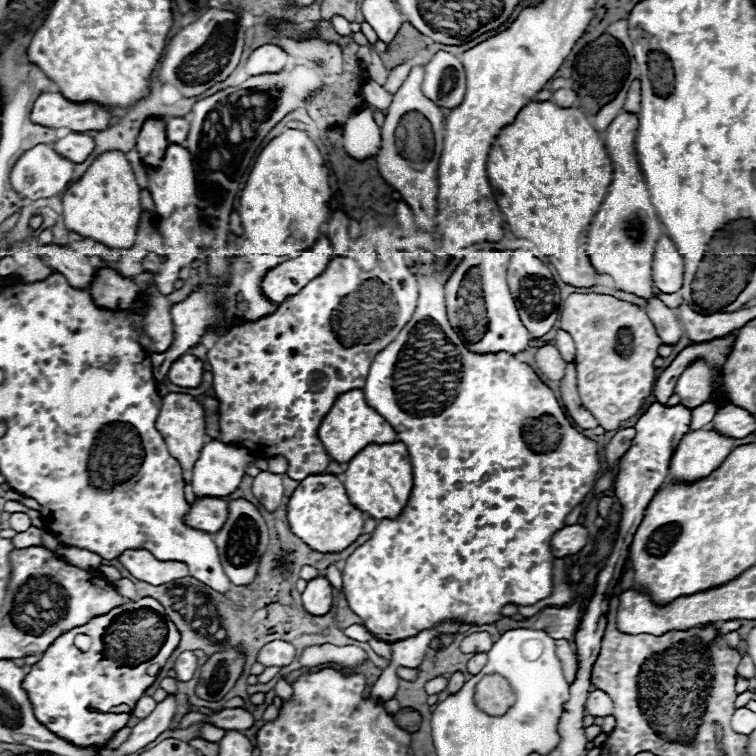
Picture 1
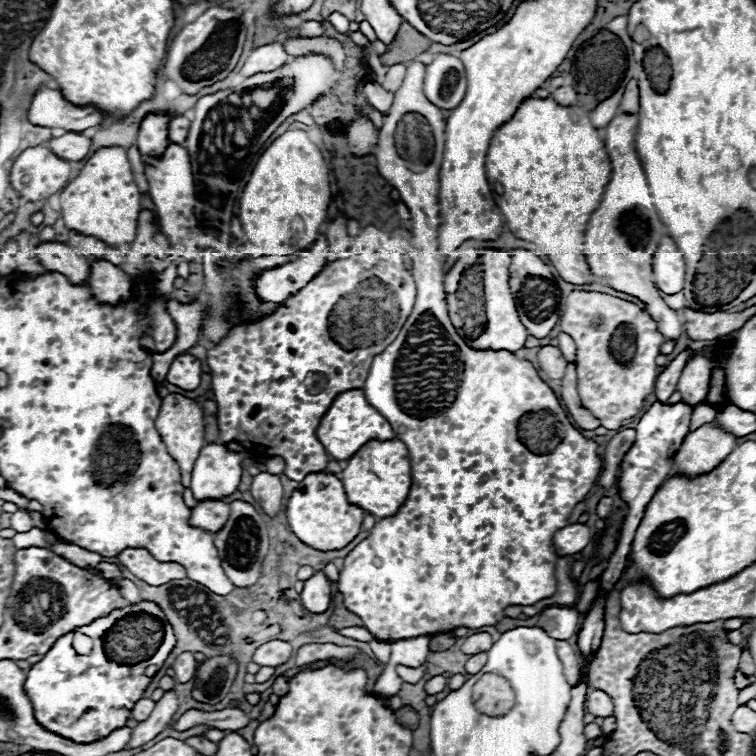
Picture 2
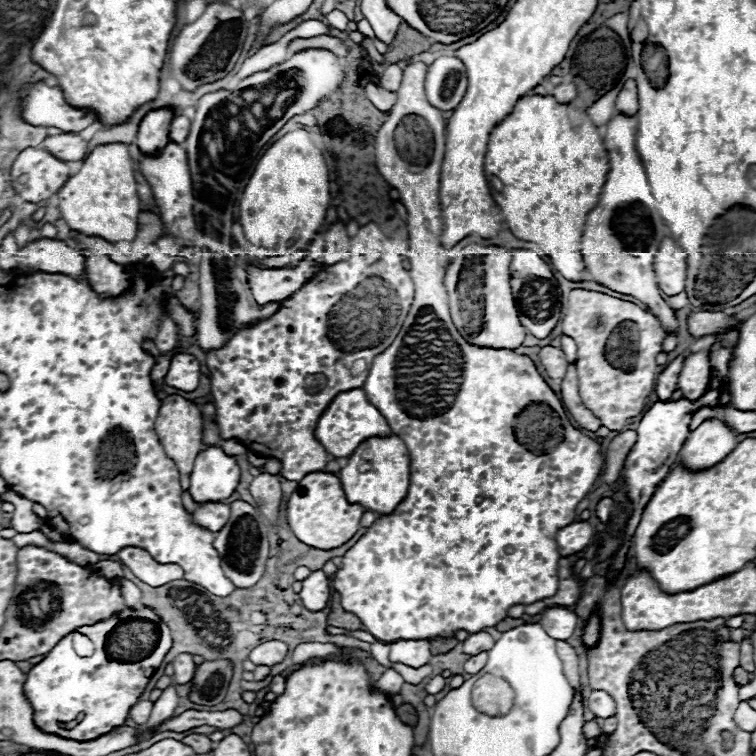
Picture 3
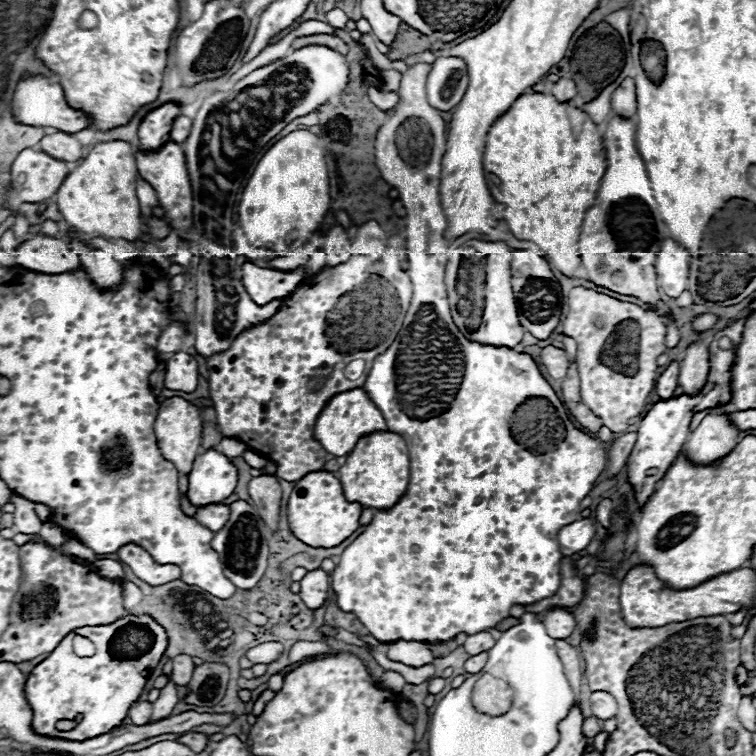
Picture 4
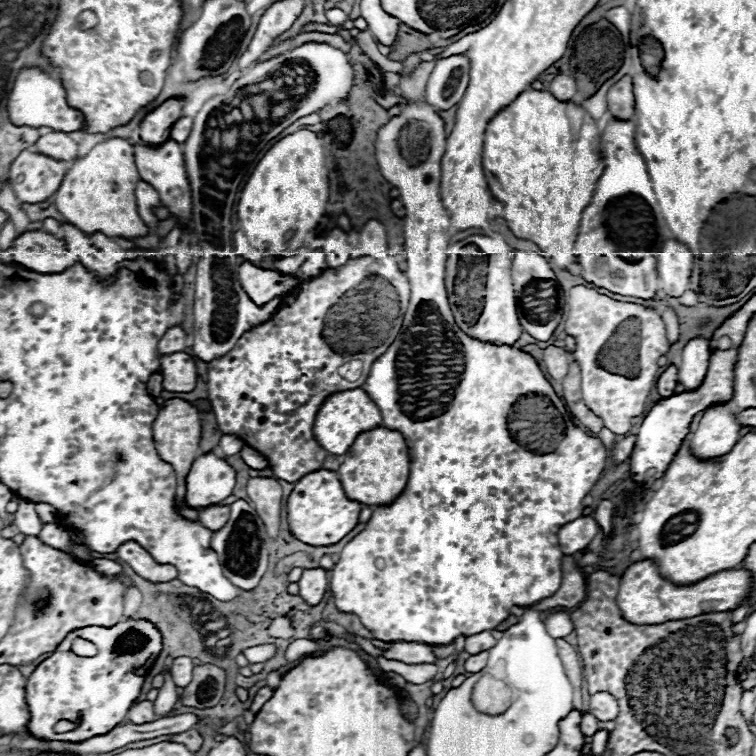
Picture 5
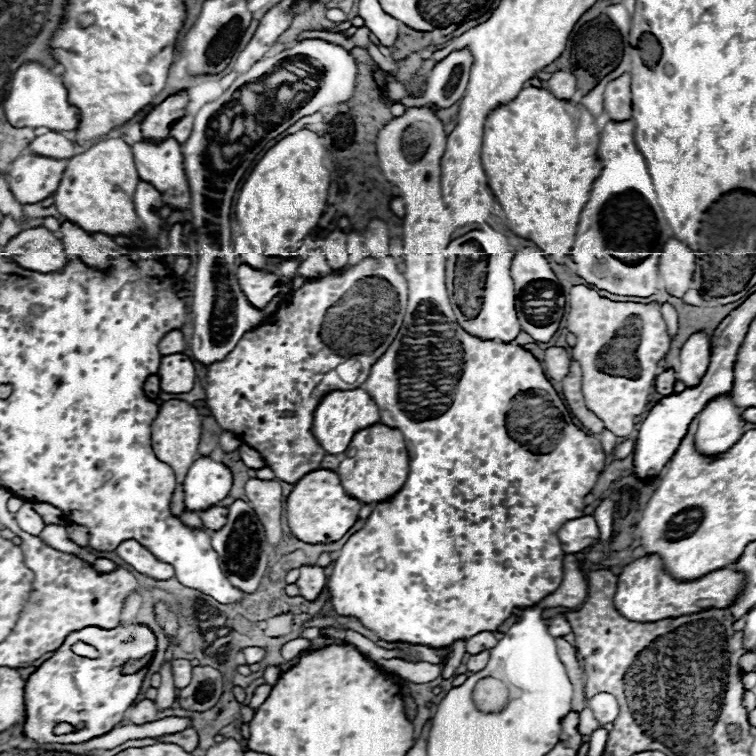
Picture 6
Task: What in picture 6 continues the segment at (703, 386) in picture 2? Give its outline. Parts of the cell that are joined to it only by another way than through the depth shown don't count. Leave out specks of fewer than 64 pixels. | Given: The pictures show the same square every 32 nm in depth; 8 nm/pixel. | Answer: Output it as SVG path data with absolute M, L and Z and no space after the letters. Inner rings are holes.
M704 332L692 334L680 352L680 368L676 372L676 378L686 384L686 388L692 388L700 384L702 376L706 374L710 364L710 338Z

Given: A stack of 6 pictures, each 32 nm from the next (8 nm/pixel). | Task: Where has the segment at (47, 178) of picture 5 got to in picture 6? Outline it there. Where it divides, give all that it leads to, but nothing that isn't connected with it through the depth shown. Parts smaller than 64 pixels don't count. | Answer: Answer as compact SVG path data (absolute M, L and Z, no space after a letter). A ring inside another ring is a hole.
M26 152L12 162L8 184L20 204L36 204L52 196L66 170L66 160Z

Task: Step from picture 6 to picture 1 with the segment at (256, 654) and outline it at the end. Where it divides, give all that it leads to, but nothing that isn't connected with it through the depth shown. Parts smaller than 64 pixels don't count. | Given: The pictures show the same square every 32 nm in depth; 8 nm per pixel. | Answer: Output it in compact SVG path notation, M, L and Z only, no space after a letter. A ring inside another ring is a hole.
M274 640L270 644L266 644L260 654L258 654L258 662L264 666L288 666L290 662L294 662L298 650L296 646L292 646L290 642L284 640Z

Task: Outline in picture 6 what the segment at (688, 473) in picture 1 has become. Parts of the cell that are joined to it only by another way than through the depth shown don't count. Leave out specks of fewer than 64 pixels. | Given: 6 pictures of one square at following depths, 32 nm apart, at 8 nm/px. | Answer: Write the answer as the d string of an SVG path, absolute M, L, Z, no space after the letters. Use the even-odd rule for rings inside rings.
M726 396L708 402L706 408L698 416L700 424L694 434L696 450L704 456L716 456L716 454L728 452L728 448L732 448L732 444L736 444L736 440L740 440L740 436L744 434L744 420L740 418L740 414L742 414L742 410L736 408L734 404L730 404L730 400Z

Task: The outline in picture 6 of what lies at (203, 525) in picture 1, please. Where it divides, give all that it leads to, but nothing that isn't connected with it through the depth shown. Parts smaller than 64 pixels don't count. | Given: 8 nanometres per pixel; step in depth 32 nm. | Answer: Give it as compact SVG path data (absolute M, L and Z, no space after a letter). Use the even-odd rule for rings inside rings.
M212 506L208 510L202 510L200 512L200 520L202 520L204 528L208 528L208 530L220 530L226 524L226 520L228 520L228 508Z

